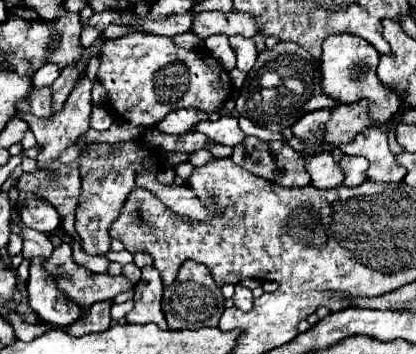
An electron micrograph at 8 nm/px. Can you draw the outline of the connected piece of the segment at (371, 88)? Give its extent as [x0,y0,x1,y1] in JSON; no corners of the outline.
[321,33,399,127]

